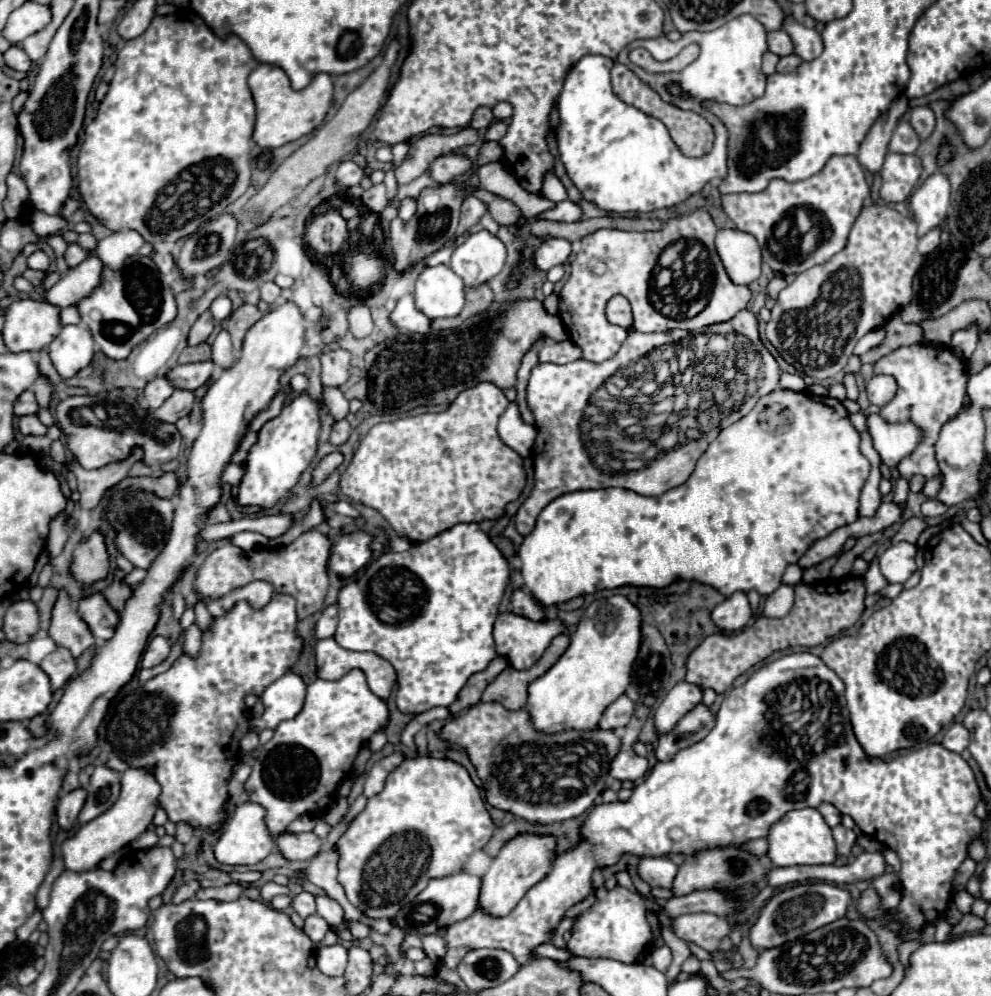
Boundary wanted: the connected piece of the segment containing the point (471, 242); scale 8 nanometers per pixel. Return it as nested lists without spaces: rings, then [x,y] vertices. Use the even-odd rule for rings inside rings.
[[[479,231],[453,251],[449,267],[463,279],[465,287],[479,287],[503,269],[505,255],[505,245],[495,235]]]

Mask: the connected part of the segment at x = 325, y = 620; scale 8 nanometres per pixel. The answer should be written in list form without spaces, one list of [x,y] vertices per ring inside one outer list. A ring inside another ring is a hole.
[[[329,605],[321,611],[321,617],[315,625],[315,635],[317,639],[327,639],[327,637],[333,637],[335,629],[337,629],[337,607]]]

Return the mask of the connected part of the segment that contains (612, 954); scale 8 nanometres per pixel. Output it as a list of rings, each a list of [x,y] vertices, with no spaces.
[[[603,869],[593,871],[591,883],[595,889],[595,903],[575,917],[567,951],[579,957],[605,957],[621,963],[637,963],[637,957],[647,951],[653,939],[653,931],[647,923],[645,899],[637,891],[629,891],[621,885],[615,885],[611,891],[605,889]]]

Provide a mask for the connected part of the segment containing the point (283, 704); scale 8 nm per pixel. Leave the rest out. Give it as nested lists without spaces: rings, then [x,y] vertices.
[[[289,671],[263,691],[261,701],[265,705],[265,713],[259,719],[251,719],[251,731],[257,733],[263,729],[275,729],[281,721],[293,719],[301,711],[305,701],[305,683],[299,675]]]

